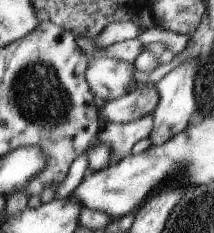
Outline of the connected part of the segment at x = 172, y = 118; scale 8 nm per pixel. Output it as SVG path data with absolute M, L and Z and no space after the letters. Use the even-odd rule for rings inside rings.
M192 57L189 61L170 70L160 82L156 84L158 90L158 106L152 113L154 129L150 132L151 146L158 146L182 132L190 122L190 116L196 112L196 94L194 94L194 79L198 74L198 59Z

